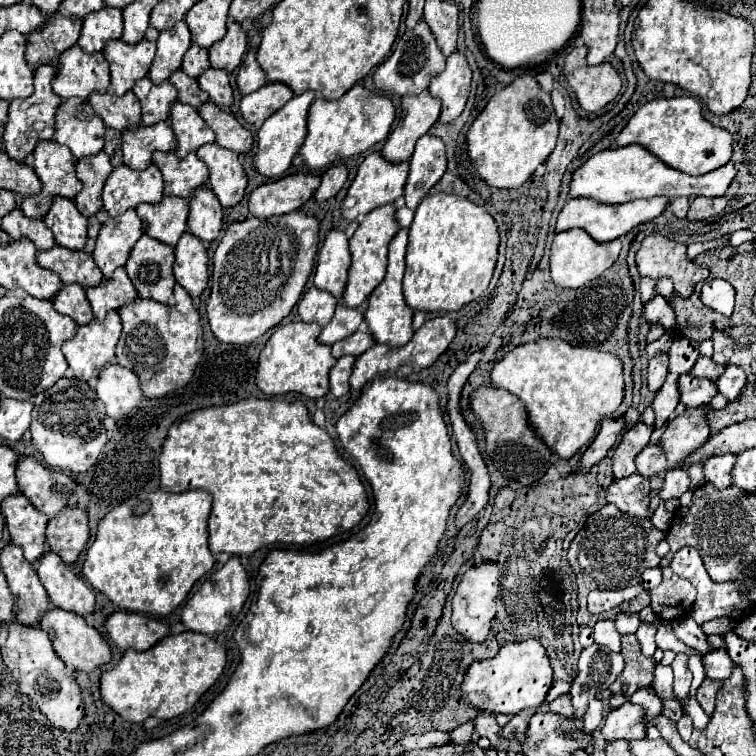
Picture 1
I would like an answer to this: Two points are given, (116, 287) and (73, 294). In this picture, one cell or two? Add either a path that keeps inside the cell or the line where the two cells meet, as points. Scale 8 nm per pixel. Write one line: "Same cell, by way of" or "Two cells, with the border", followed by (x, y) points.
Two cells, with the border (86, 289), (86, 295), (89, 299), (94, 314), (94, 319)

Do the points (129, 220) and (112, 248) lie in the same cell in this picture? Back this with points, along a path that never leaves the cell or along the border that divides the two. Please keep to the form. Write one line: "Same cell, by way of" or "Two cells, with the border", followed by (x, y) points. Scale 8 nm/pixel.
Same cell, by way of (124, 234)

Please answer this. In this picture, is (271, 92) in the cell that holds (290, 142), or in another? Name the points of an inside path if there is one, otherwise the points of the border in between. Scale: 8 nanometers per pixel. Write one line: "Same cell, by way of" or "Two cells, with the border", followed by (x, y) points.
Two cells, with the border (258, 129), (269, 116), (283, 108), (294, 95)

